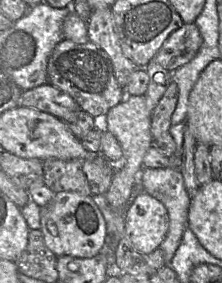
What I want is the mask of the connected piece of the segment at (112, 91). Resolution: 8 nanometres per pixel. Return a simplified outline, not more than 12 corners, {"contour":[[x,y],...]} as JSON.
{"contour":[[60,41],[50,84],[93,118],[126,97],[109,56],[91,41]]}

